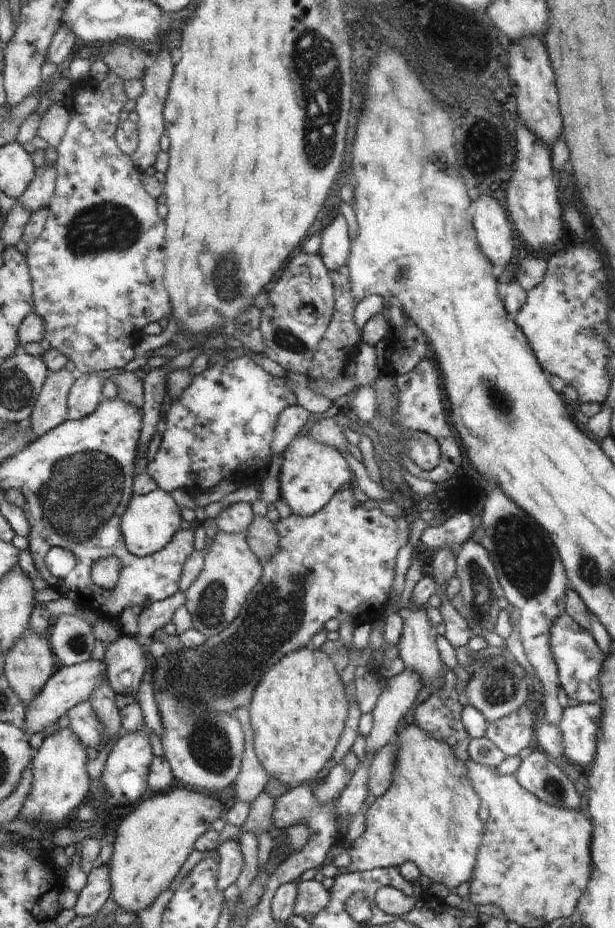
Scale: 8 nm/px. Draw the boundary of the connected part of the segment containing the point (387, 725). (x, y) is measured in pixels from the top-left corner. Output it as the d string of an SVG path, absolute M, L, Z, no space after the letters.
M402 670L398 676L386 680L386 688L373 709L372 731L366 737L366 752L376 752L393 740L398 722L416 702L424 682L412 670Z

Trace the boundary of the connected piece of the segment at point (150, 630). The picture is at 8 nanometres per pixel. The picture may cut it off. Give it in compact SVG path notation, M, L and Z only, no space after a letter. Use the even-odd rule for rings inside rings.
M179 591L165 600L148 605L141 610L136 610L139 633L136 634L135 640L141 646L149 646L150 652L146 654L147 660L151 655L154 656L155 652L151 640L152 634L170 623L176 610L184 605L185 601L185 594Z

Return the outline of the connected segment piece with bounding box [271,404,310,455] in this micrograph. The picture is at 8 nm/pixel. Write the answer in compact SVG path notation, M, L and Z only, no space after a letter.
M297 404L289 405L279 415L278 425L275 427L275 436L271 445L272 455L281 455L295 440L296 436L306 425L309 412Z

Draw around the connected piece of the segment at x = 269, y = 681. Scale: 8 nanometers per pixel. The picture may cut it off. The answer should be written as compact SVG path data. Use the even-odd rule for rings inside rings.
M300 648L284 656L280 662L268 668L256 688L250 702L250 723L254 731L254 750L260 766L268 778L274 778L288 788L300 784L315 784L323 777L328 760L333 758L338 740L345 728L349 710L340 673L332 660L322 650Z

